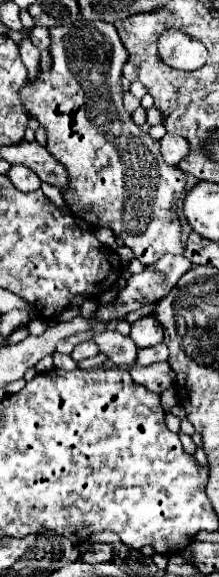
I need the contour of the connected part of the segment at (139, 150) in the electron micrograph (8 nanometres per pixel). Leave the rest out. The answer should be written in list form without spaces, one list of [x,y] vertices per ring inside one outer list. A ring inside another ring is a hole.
[[[78,19],[72,25],[60,25],[60,27],[52,27],[50,29],[50,37],[52,37],[52,45],[50,45],[50,55],[52,55],[52,71],[48,71],[46,75],[38,75],[36,83],[26,83],[20,91],[20,97],[24,101],[24,107],[30,115],[36,115],[38,121],[46,127],[48,131],[48,141],[46,141],[46,149],[66,167],[68,175],[70,175],[70,191],[64,193],[64,199],[70,207],[70,211],[78,217],[82,217],[86,223],[90,223],[92,227],[108,227],[114,231],[114,235],[118,239],[122,239],[122,243],[126,247],[130,247],[136,255],[138,261],[142,261],[144,265],[150,265],[154,261],[158,261],[162,255],[172,253],[172,255],[180,255],[184,251],[182,239],[180,239],[180,221],[178,221],[178,211],[176,211],[176,203],[184,193],[184,173],[174,165],[166,165],[162,155],[160,155],[160,145],[156,141],[152,141],[144,131],[140,131],[140,127],[134,125],[132,117],[126,113],[124,105],[122,105],[122,65],[128,59],[128,53],[114,29],[112,23],[104,23],[104,21],[84,21]]]

